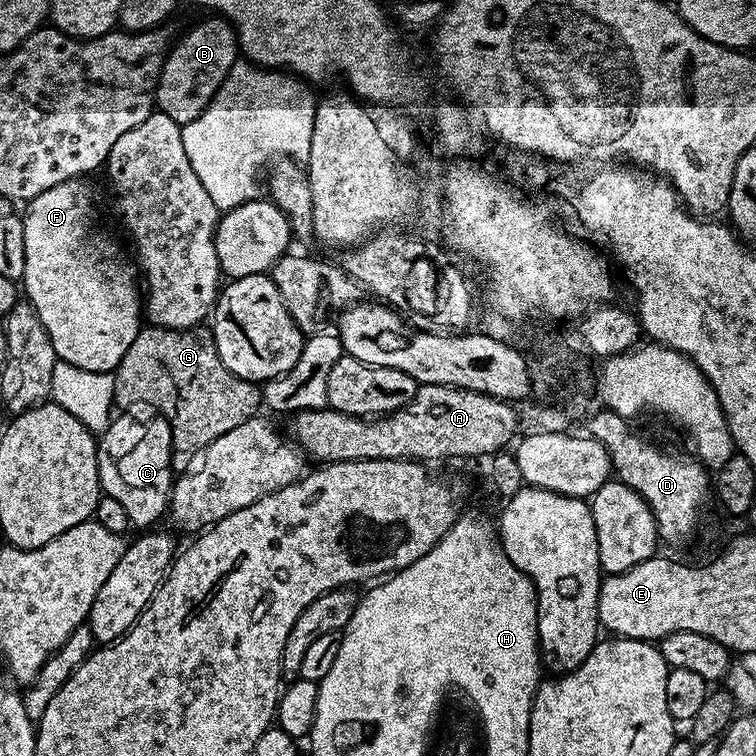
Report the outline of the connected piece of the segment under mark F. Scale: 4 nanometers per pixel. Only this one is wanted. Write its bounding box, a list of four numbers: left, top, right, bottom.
[22,178,142,373]

